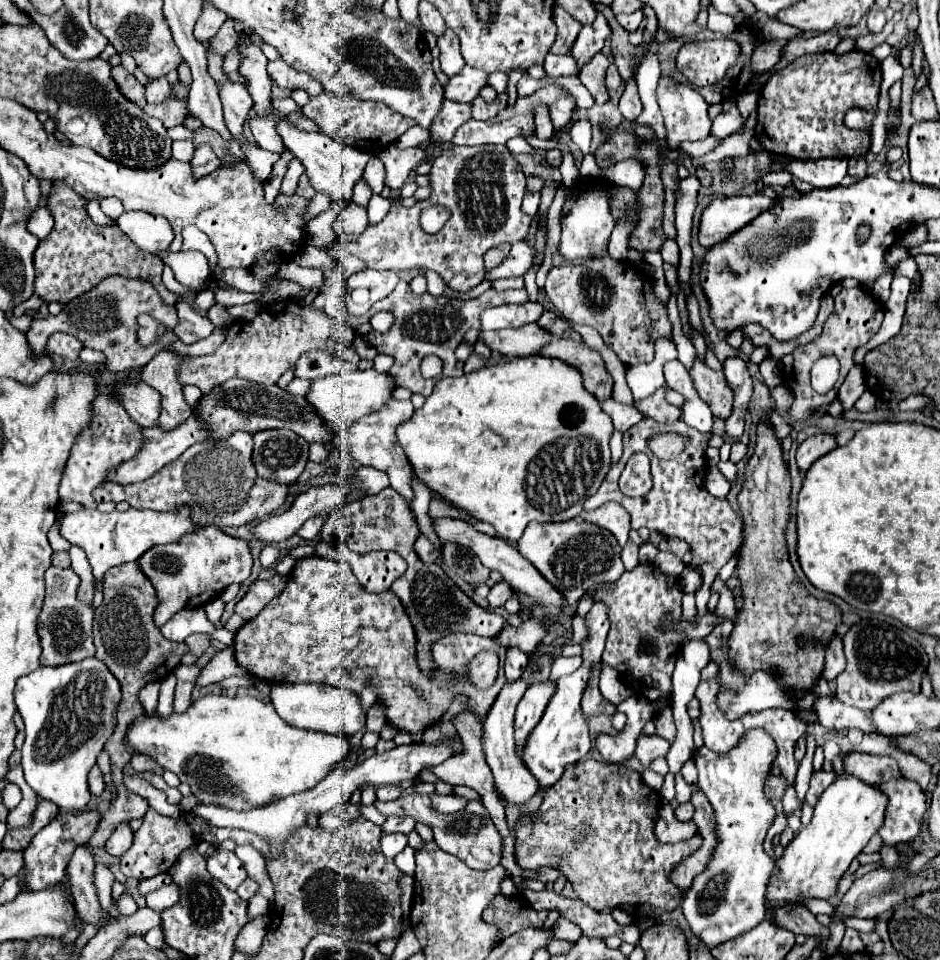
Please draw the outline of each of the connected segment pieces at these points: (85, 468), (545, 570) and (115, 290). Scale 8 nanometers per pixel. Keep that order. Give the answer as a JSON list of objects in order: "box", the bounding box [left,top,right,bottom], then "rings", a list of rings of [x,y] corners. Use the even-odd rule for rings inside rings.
[{"box":[59,393,143,509],"rings":[[[109,393],[109,395],[99,395],[93,403],[95,409],[95,419],[91,421],[91,427],[85,429],[77,443],[71,449],[61,485],[59,485],[59,497],[63,501],[77,501],[83,503],[87,509],[95,509],[97,503],[91,497],[91,491],[105,481],[109,471],[115,471],[123,461],[129,461],[139,453],[143,447],[143,427],[135,425],[131,417],[127,417],[127,411],[123,409],[119,395]]]},{"box":[517,521,625,603],"rings":[[[563,521],[563,523],[531,523],[517,543],[519,553],[531,561],[537,571],[559,589],[569,603],[581,599],[581,595],[597,583],[617,581],[625,567],[621,563],[621,545],[611,533],[585,521]]]},{"box":[27,277,177,371],"rings":[[[107,277],[93,291],[67,303],[59,315],[35,319],[27,333],[27,343],[33,355],[41,357],[45,355],[45,345],[49,335],[53,335],[55,331],[63,331],[63,333],[75,335],[85,347],[105,353],[105,367],[109,371],[131,371],[131,369],[143,369],[143,365],[147,365],[159,351],[163,351],[167,345],[173,345],[177,341],[177,335],[173,333],[175,325],[177,325],[175,307],[163,305],[159,293],[153,289],[151,283],[141,279]],[[141,313],[151,313],[155,319],[167,325],[165,337],[151,347],[137,345],[135,331],[137,331],[137,315]]]}]

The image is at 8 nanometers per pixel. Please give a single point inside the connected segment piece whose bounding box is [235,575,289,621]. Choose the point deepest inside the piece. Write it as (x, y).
(261, 592)

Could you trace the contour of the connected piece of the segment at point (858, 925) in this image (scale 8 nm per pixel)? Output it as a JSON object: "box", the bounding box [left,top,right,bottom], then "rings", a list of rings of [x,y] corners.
{"box":[843,917,877,933],"rings":[[[849,917],[843,921],[847,927],[853,927],[857,929],[859,933],[873,933],[875,927],[877,927],[877,921],[875,919],[859,919],[859,917]]]}

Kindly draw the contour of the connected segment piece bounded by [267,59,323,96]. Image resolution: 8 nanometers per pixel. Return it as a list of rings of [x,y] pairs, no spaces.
[[[282,60],[269,61],[267,71],[273,82],[278,86],[289,89],[303,89],[310,96],[317,96],[323,92],[322,85],[304,72],[298,72]]]

